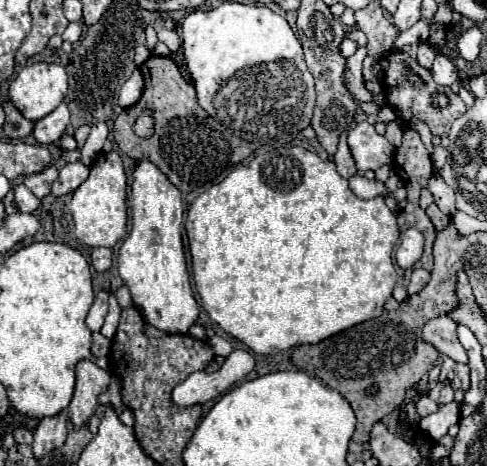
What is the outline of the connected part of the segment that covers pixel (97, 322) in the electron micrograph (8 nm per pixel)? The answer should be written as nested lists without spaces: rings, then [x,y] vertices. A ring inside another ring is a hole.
[[[101,289],[97,295],[95,295],[95,303],[87,315],[87,325],[91,331],[99,331],[101,325],[103,325],[103,319],[107,315],[107,299],[109,299],[109,291],[107,289]]]

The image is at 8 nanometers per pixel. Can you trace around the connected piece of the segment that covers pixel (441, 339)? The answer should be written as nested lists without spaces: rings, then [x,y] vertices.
[[[447,317],[447,321],[429,321],[423,327],[423,339],[433,343],[439,353],[445,353],[455,361],[467,363],[465,349],[461,347],[461,343],[457,343],[457,325],[453,319]]]

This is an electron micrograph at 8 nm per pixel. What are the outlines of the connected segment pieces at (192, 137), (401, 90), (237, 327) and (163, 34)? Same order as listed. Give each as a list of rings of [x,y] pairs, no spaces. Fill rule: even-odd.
[[[149,57],[139,69],[145,79],[143,95],[133,107],[123,109],[113,129],[115,143],[125,155],[129,155],[135,161],[151,161],[159,171],[163,171],[169,177],[169,181],[181,193],[189,193],[203,185],[215,183],[233,165],[241,163],[253,153],[249,143],[237,139],[237,135],[221,127],[221,123],[217,123],[217,119],[213,119],[197,103],[193,85],[185,81],[171,57]],[[143,111],[151,111],[151,117],[155,121],[153,135],[147,139],[137,137],[133,131],[133,123]]]
[[[391,51],[391,53],[389,53],[387,57],[383,57],[379,63],[381,63],[383,69],[385,69],[385,81],[383,81],[385,99],[387,99],[387,103],[389,103],[397,113],[401,113],[401,117],[403,117],[405,121],[409,121],[409,117],[415,115],[415,117],[419,117],[421,121],[425,121],[425,123],[429,125],[429,129],[431,129],[433,135],[447,135],[447,131],[449,131],[449,127],[453,125],[453,121],[465,113],[465,103],[461,101],[461,97],[459,97],[457,93],[453,93],[449,87],[437,85],[437,83],[433,81],[433,77],[431,77],[431,71],[423,69],[423,67],[421,67],[415,59],[411,59],[407,53],[403,53],[403,51]],[[411,73],[415,73],[415,75],[421,77],[423,83],[421,83],[419,87],[409,81],[409,75],[411,75]],[[437,91],[441,91],[441,93],[445,93],[445,95],[449,97],[449,103],[447,103],[445,109],[437,109],[437,107],[433,105],[433,95],[435,95]]]
[[[281,147],[275,151],[267,151],[261,155],[255,155],[247,163],[237,165],[221,183],[213,185],[209,191],[201,193],[185,221],[185,231],[189,239],[189,253],[191,253],[191,267],[193,267],[193,281],[197,287],[197,293],[201,295],[201,307],[209,313],[209,317],[227,333],[231,333],[235,339],[243,341],[253,353],[257,355],[271,355],[275,351],[287,351],[297,345],[315,345],[321,343],[321,339],[333,337],[357,323],[377,319],[383,313],[385,301],[391,297],[397,273],[391,261],[393,247],[399,239],[399,227],[395,213],[389,211],[385,201],[381,197],[375,199],[359,199],[351,193],[347,179],[343,179],[333,161],[321,161],[315,153],[303,149],[303,147]]]
[[[161,29],[161,31],[157,33],[157,37],[159,37],[159,41],[163,41],[163,43],[165,43],[165,45],[171,49],[171,53],[177,53],[177,51],[181,49],[181,39],[179,39],[177,31]]]

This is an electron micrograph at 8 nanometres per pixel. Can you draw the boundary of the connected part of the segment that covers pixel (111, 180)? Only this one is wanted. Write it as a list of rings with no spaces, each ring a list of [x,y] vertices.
[[[101,153],[91,165],[91,173],[85,183],[77,187],[69,203],[69,211],[75,221],[75,235],[79,241],[91,247],[113,247],[127,233],[127,205],[125,205],[127,175],[119,153]]]

